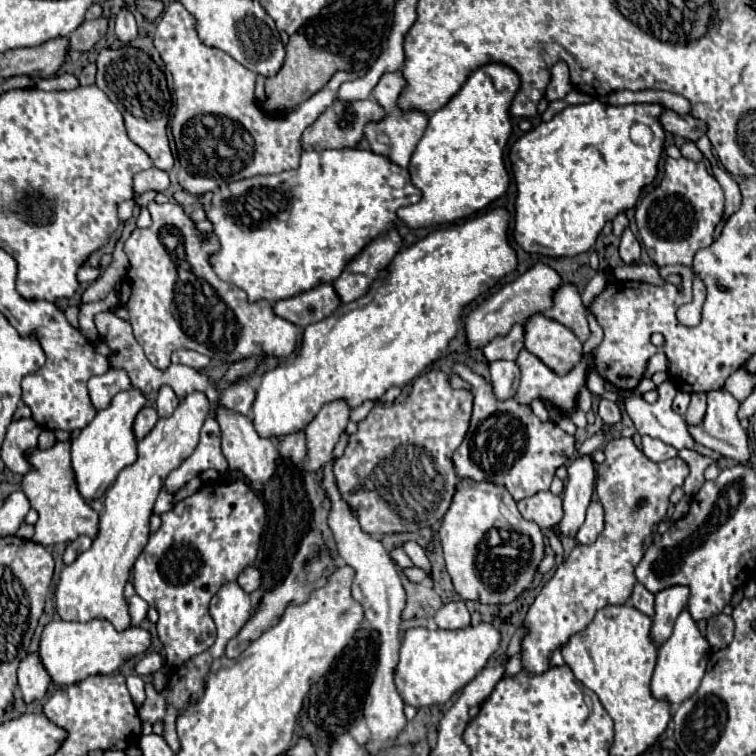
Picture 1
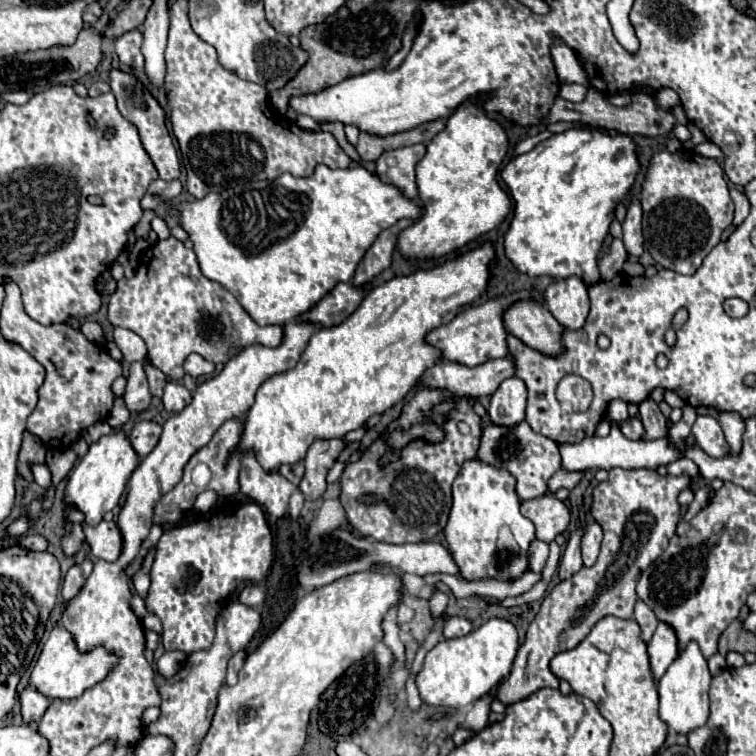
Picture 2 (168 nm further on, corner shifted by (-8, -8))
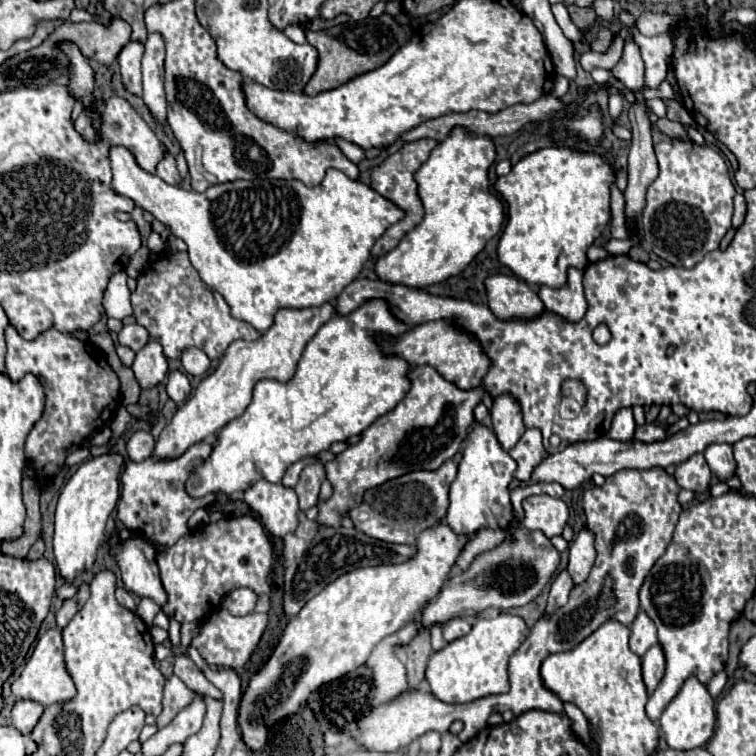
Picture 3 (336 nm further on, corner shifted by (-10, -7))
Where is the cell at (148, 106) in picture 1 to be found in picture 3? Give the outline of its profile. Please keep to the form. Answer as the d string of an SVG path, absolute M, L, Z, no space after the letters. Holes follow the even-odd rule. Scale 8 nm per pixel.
M170 152L164 156L162 162L158 162L156 174L158 174L164 182L168 182L168 184L180 184L180 180L182 180L182 178L180 178L180 172L178 172L178 168L176 168L174 156L172 156Z

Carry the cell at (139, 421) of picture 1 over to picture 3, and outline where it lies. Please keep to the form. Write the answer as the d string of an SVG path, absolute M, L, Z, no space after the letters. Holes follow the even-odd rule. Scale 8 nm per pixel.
M138 430L136 434L132 434L130 440L126 442L126 452L132 462L142 462L150 458L152 450L154 450L154 438L150 432L144 432L144 430Z

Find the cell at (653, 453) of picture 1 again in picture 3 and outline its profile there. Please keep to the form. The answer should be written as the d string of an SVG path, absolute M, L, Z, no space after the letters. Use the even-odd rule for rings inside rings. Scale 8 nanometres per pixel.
M694 454L690 460L678 464L678 468L674 472L674 478L682 488L692 490L696 494L706 494L710 490L712 472L710 472L704 456Z

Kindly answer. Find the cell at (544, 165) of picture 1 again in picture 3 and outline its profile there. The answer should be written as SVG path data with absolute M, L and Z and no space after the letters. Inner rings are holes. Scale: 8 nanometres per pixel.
M568 146L542 148L520 160L516 166L512 166L510 174L500 176L494 182L494 190L508 206L508 222L496 246L498 260L528 284L562 288L562 284L566 284L566 270L570 266L580 270L586 268L586 250L602 234L610 220L610 182L614 180L614 170L602 160L602 156L584 154Z

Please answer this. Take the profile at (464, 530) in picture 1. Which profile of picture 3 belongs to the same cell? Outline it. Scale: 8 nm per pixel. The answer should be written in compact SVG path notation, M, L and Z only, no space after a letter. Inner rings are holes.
M476 422L462 448L462 460L458 464L456 480L450 486L450 508L446 520L456 534L472 534L486 526L508 526L508 522L512 520L508 484L514 478L514 470L516 462L500 446L496 434L488 426Z

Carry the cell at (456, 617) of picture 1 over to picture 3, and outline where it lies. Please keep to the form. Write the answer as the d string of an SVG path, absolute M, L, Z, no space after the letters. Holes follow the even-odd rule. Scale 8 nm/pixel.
M452 618L452 620L448 620L448 622L442 626L442 634L444 634L444 640L446 640L446 642L452 642L452 640L468 634L470 628L472 628L470 620L466 620L466 618Z

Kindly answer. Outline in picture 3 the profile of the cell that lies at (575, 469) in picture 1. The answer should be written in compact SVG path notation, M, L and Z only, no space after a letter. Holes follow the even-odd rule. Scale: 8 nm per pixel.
M562 570L556 580L552 582L552 588L550 588L550 594L548 594L548 604L546 604L546 616L554 614L558 608L562 608L566 602L568 602L568 594L572 590L572 578L568 574L568 570Z

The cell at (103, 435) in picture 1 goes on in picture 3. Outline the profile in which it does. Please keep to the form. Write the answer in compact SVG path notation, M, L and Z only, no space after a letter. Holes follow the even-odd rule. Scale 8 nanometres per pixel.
M104 454L98 458L92 458L84 462L76 474L68 480L68 484L62 488L58 506L56 506L56 532L54 532L54 556L56 556L56 568L58 574L72 584L82 572L90 570L98 546L104 538L106 520L116 508L118 494L120 494L120 468L122 468L122 456L118 454Z

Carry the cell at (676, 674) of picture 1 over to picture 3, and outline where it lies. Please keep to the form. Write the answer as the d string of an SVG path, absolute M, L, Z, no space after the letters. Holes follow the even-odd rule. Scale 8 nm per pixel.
M696 678L686 680L686 684L678 692L678 696L666 706L666 710L660 716L660 728L666 736L668 746L672 750L680 750L680 752L688 752L688 750L702 748L704 744L708 744L708 740L714 734L714 722L716 722L714 700L708 694L708 688L704 684L700 684Z

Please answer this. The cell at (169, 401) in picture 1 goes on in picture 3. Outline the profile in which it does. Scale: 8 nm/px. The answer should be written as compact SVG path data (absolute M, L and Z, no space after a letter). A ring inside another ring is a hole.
M174 370L168 374L168 396L174 400L174 402L186 402L190 392L192 392L192 386L190 386L190 380L184 372L180 370Z

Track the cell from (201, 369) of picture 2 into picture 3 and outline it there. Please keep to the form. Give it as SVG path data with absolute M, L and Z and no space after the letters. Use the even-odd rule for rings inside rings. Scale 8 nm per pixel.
M186 348L180 356L180 364L190 376L202 376L210 368L210 358L200 348Z

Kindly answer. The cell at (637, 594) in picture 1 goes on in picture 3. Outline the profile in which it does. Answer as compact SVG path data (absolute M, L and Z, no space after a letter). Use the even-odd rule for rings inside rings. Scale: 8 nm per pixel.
M640 612L636 620L630 624L630 650L636 656L644 656L650 646L658 644L656 638L656 626L654 622L646 616L646 612Z

